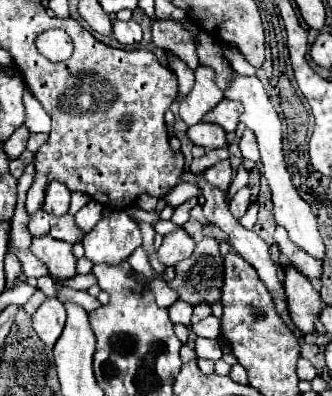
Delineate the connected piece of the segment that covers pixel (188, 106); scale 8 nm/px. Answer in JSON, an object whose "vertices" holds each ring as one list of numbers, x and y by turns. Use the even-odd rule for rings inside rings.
{"vertices":[[200,64,194,74,196,82,180,102,180,118,188,126,198,124,204,114,210,112,224,98,224,92,214,84,214,68]]}

